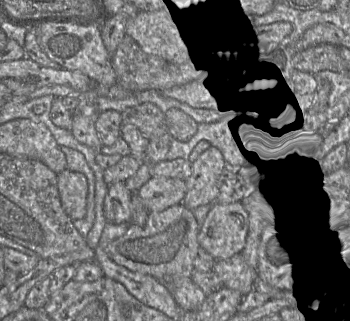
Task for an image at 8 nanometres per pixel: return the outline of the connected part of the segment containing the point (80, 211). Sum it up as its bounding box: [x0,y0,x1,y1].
[57,169,87,221]

